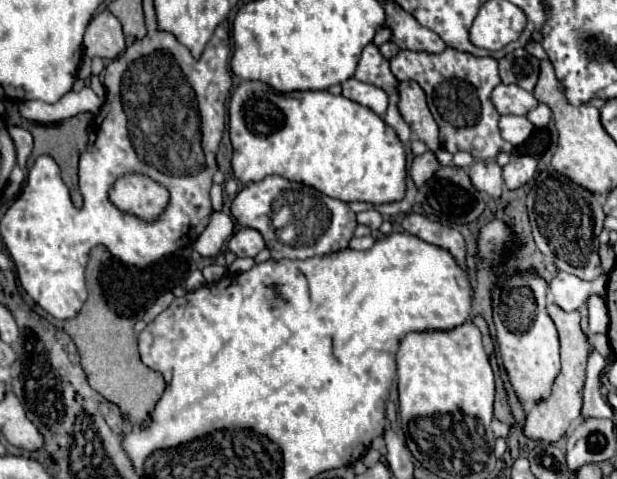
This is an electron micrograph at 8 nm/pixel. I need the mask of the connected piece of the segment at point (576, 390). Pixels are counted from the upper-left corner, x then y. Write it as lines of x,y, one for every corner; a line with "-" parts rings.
547,305
547,313
553,319
557,331
559,331
559,343
561,343
561,373
557,375
555,383
553,383
553,391
547,399
543,399
541,403
533,405
533,409
527,415
523,433
529,439
539,439
539,441
559,441
569,425
573,421
579,419
581,415
581,401
583,401
583,383
585,383
585,367
587,367
587,357
589,357
589,347
597,345
595,339
591,339
589,335
583,333
581,325
579,325
579,313
567,313
557,305

